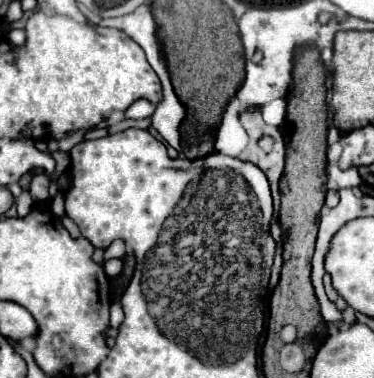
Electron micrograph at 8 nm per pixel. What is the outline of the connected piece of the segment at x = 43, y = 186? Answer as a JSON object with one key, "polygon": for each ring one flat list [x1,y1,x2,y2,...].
{"polygon":[[43,173,35,175,33,181,31,181,29,193,31,193,31,197,33,197,37,203,39,203,39,201,47,201,47,197,49,197,49,177,43,175]]}

